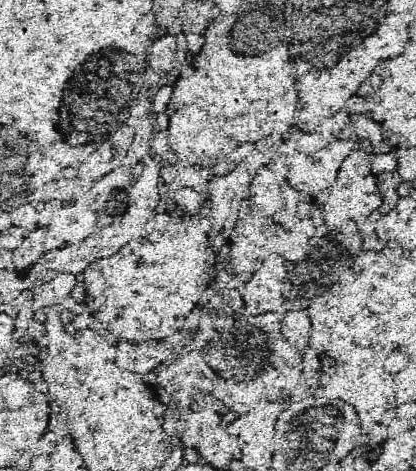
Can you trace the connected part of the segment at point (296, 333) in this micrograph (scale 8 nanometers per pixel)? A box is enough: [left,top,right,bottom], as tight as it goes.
[281,311,311,349]

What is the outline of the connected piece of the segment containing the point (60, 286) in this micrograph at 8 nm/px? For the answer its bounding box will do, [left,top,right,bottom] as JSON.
[31,273,77,311]

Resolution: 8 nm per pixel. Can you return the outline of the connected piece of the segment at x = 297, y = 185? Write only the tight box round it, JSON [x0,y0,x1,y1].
[287,139,351,195]

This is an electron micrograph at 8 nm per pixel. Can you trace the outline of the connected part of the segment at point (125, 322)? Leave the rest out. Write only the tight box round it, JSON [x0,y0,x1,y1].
[85,213,216,341]

